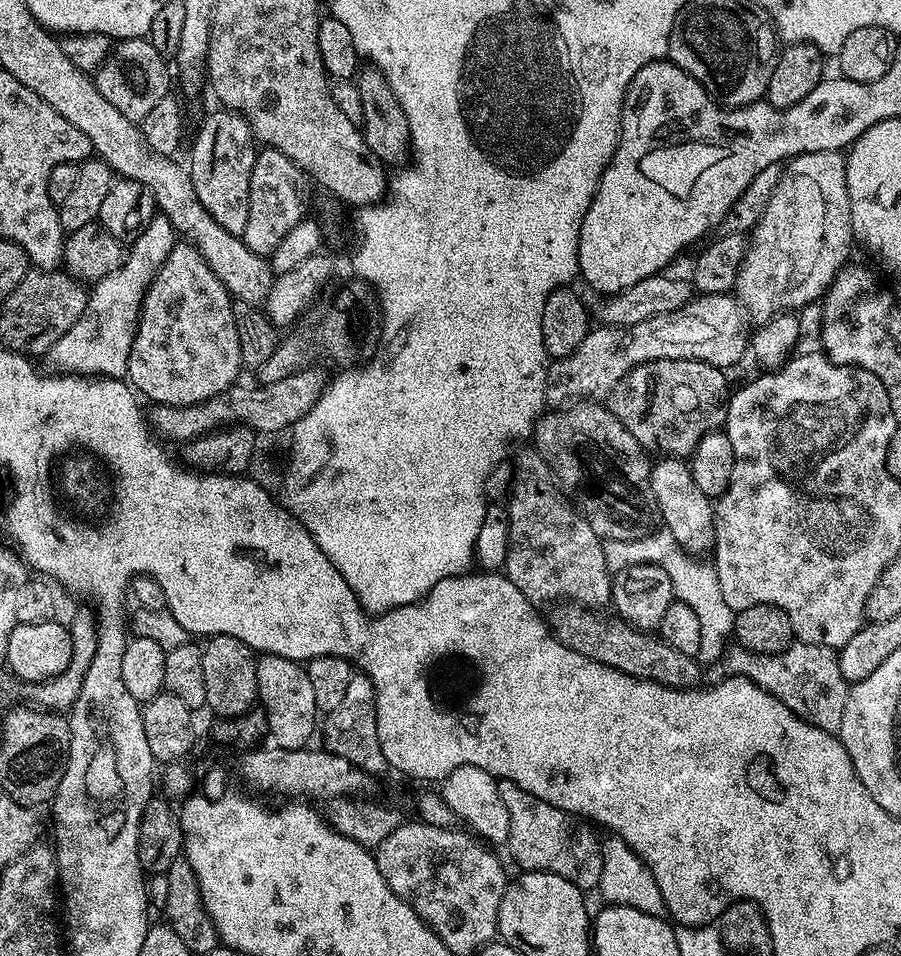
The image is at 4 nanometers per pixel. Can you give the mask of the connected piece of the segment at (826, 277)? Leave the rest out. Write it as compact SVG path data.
M804 152L783 165L780 181L766 203L765 212L750 232L734 289L735 299L751 319L752 316L756 319L757 325L785 310L799 310L817 303L827 293L832 279L849 263L848 247L854 244L854 237L844 162L840 152Z

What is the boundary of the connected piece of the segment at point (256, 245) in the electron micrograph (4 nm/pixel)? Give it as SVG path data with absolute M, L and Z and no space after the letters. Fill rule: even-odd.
M266 147L257 151L254 170L250 170L250 214L246 218L246 230L242 237L244 244L254 250L254 254L271 258L278 250L282 238L286 238L286 234L290 234L290 230L294 230L294 226L305 219L306 212L303 202L300 201L300 184L296 181L296 176L298 177L298 169L290 158L286 158L286 154Z

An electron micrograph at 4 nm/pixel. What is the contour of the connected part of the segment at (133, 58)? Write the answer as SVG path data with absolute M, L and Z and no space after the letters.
M124 38L113 47L112 53L104 59L104 64L94 73L94 79L102 98L111 102L118 114L126 114L133 122L143 122L146 114L170 95L168 88L169 61L158 50L154 50L152 41L147 38Z

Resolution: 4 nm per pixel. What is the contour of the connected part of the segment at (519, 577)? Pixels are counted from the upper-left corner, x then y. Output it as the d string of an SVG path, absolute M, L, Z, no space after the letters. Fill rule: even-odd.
M529 450L514 460L514 479L510 492L518 492L518 500L511 495L507 497L506 507L510 518L510 546L506 554L503 571L526 594L533 604L543 605L543 600L556 600L565 596L568 600L577 600L580 604L589 604L592 608L607 605L612 598L613 573L608 571L604 557L604 541L586 522L574 507L573 501L562 491L556 475L541 458L539 452Z

